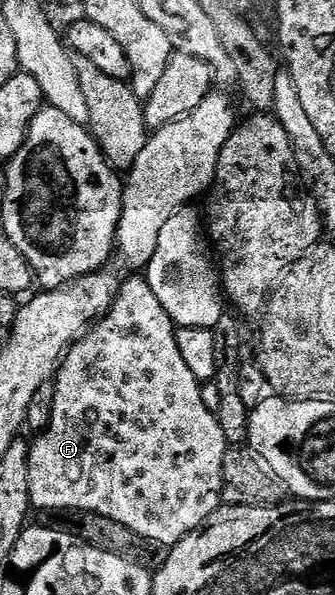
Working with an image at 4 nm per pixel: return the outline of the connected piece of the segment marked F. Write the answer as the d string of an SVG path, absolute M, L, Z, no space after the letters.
M125 278L120 284L120 292L107 315L99 320L82 336L77 343L72 344L64 353L60 361L60 370L54 376L56 392L54 393L54 413L50 417L47 429L31 440L28 449L30 461L30 497L32 507L44 513L54 511L93 511L102 517L110 517L126 529L134 529L142 537L155 543L171 545L182 541L194 529L198 529L208 520L216 510L222 506L220 494L222 493L222 461L230 450L229 443L222 435L222 428L217 416L206 409L202 401L201 382L190 373L186 361L182 361L182 353L178 349L176 332L178 328L172 318L162 309L162 301L154 297L154 289L150 289L147 278Z

